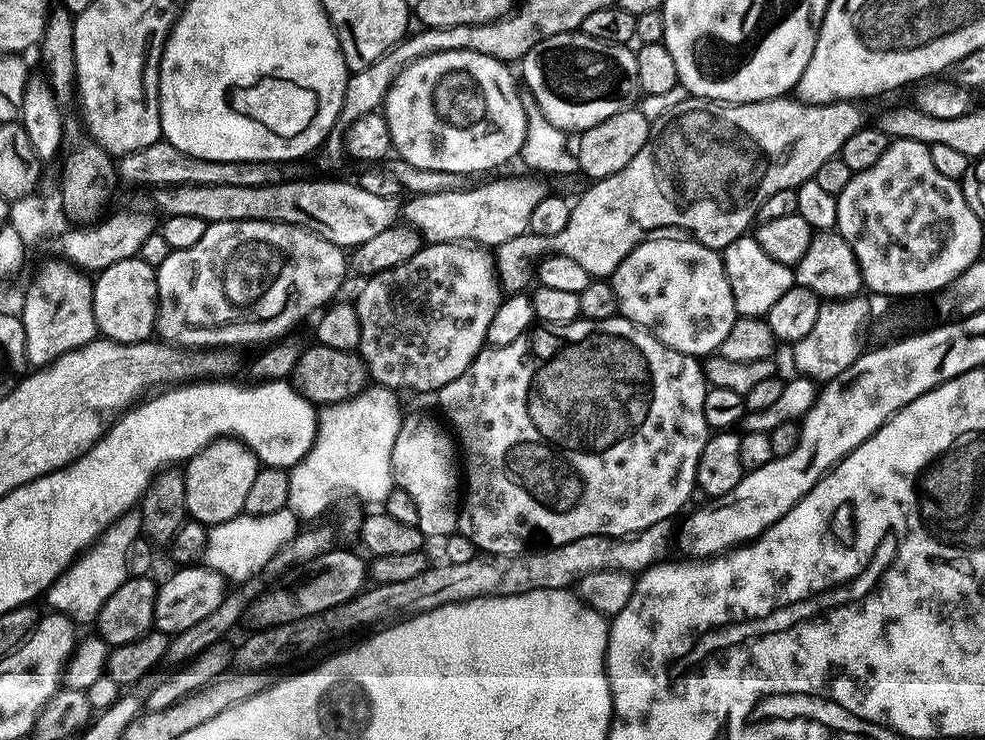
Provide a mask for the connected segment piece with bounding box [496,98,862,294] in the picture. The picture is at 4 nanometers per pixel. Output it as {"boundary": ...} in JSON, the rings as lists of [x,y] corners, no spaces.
{"boundary":[[[796,98],[755,100],[749,104],[726,104],[719,100],[703,99],[702,103],[700,103],[700,108],[680,108],[680,112],[676,112],[676,106],[673,106],[671,110],[666,110],[666,114],[662,114],[658,119],[651,121],[650,128],[656,132],[656,136],[651,133],[648,134],[649,140],[656,140],[656,156],[660,156],[660,168],[656,168],[656,172],[664,172],[664,180],[612,180],[607,176],[601,180],[589,183],[587,185],[589,188],[581,194],[580,201],[575,201],[575,203],[572,204],[570,222],[566,222],[566,227],[564,227],[561,233],[556,235],[534,235],[527,232],[497,247],[497,275],[501,281],[501,287],[512,294],[523,291],[525,287],[523,287],[524,282],[522,278],[525,272],[529,270],[530,264],[532,262],[533,264],[537,263],[545,256],[549,255],[571,258],[572,261],[578,262],[578,266],[582,266],[582,270],[588,272],[589,277],[611,277],[613,270],[636,249],[636,245],[639,244],[642,239],[642,234],[652,234],[657,230],[679,230],[698,243],[705,244],[708,248],[715,248],[717,250],[722,250],[726,246],[730,246],[730,242],[734,242],[739,236],[745,235],[745,233],[753,227],[762,202],[766,202],[766,198],[770,194],[778,194],[778,190],[799,188],[802,182],[811,180],[818,174],[822,162],[826,162],[829,158],[835,157],[837,153],[839,153],[842,142],[846,138],[850,138],[850,134],[854,134],[856,129],[861,127],[862,120],[856,117],[856,107],[857,105],[852,102],[805,104]]]}

